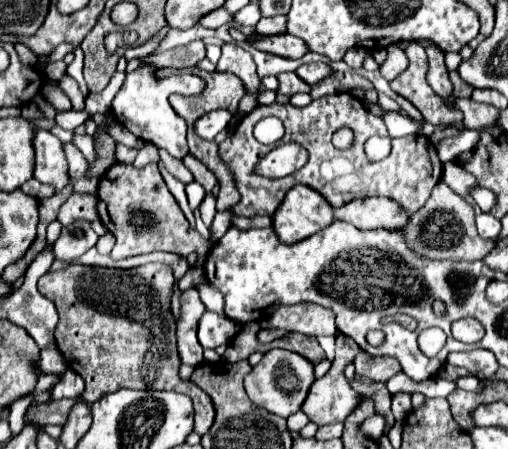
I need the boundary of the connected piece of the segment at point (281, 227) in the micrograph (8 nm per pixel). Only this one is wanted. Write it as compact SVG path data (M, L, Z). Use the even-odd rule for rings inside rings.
M294 186L272 216L278 238L286 244L300 242L334 222L334 208L310 186Z

